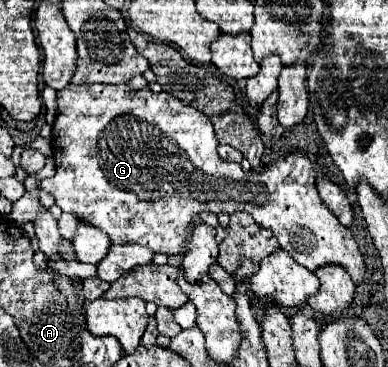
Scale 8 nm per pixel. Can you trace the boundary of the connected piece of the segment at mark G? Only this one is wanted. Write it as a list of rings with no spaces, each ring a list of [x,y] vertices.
[[[68,84],[66,88],[58,90],[58,116],[56,116],[56,122],[52,126],[52,150],[54,150],[54,162],[56,162],[56,174],[52,178],[44,178],[42,180],[42,190],[52,194],[56,198],[56,206],[62,208],[62,212],[70,212],[74,214],[78,220],[86,222],[86,224],[92,224],[96,228],[100,228],[102,232],[106,232],[112,240],[112,244],[138,244],[138,246],[146,246],[154,252],[162,252],[162,254],[182,254],[184,252],[184,246],[182,240],[188,236],[190,232],[190,226],[192,222],[198,218],[200,212],[214,212],[214,214],[220,214],[220,212],[226,212],[226,214],[234,214],[234,212],[248,212],[258,224],[262,224],[264,228],[272,230],[274,236],[278,238],[282,250],[286,250],[298,264],[306,266],[308,270],[316,270],[320,266],[326,266],[326,264],[336,264],[336,266],[342,266],[346,268],[346,272],[352,276],[352,280],[356,284],[360,284],[364,278],[366,278],[366,266],[364,266],[364,256],[356,244],[356,240],[352,238],[352,232],[342,226],[338,222],[338,218],[324,206],[324,202],[320,200],[318,192],[316,192],[316,172],[310,164],[310,160],[304,156],[304,152],[294,152],[294,154],[288,154],[286,158],[278,160],[276,164],[272,164],[270,168],[262,170],[262,172],[244,172],[240,168],[240,164],[236,162],[226,162],[218,156],[216,152],[218,148],[218,140],[216,140],[216,134],[214,134],[214,128],[210,124],[210,120],[206,118],[204,112],[200,112],[198,108],[192,108],[188,104],[184,104],[182,100],[174,98],[172,94],[168,92],[152,92],[152,90],[138,90],[138,92],[132,92],[128,90],[128,86],[120,84],[120,86],[112,86],[112,84],[82,84],[82,86],[76,86],[76,84]]]

